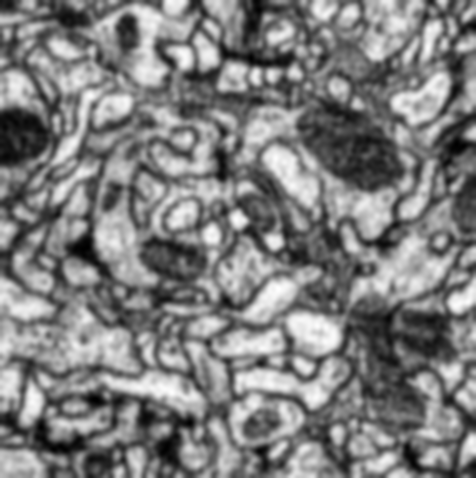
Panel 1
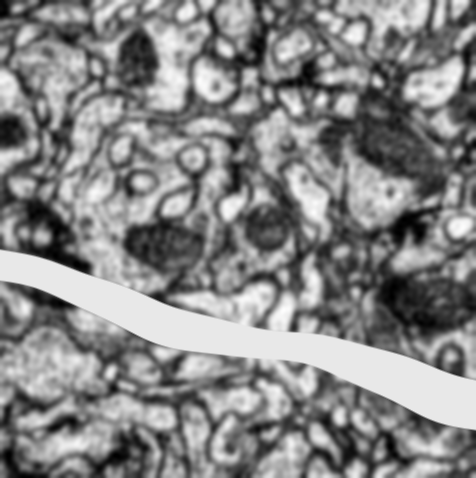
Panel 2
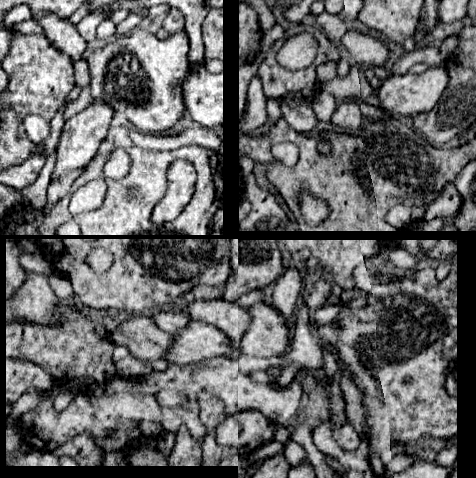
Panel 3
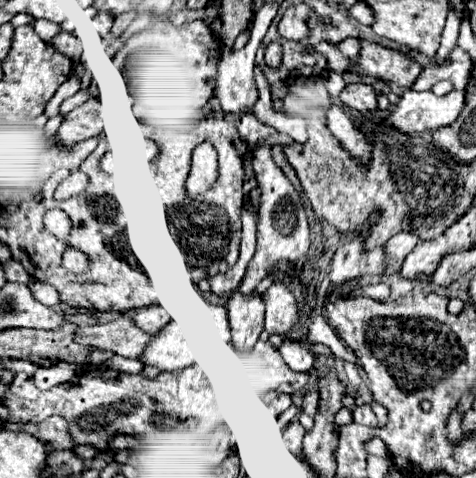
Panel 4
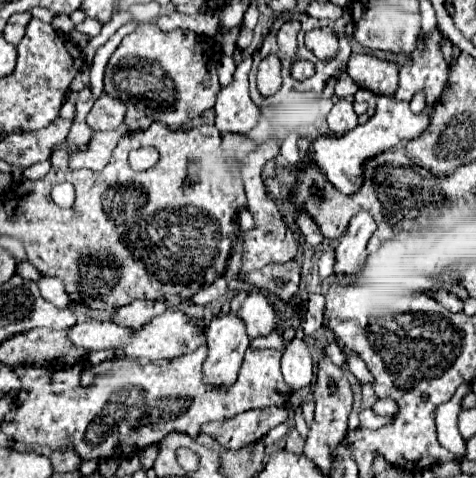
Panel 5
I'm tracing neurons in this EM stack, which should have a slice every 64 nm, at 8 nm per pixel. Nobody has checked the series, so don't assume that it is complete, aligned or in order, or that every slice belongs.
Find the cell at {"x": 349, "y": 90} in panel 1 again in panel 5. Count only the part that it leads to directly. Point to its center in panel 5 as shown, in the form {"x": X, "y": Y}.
{"x": 343, "y": 119}

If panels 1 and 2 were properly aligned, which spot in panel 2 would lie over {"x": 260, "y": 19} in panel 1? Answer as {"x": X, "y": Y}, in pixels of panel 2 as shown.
{"x": 271, "y": 32}

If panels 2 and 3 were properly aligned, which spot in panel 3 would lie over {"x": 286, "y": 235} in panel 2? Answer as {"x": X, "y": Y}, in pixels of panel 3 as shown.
{"x": 269, "y": 252}

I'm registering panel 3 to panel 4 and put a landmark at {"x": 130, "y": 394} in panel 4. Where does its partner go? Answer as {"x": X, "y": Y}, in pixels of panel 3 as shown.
{"x": 143, "y": 394}

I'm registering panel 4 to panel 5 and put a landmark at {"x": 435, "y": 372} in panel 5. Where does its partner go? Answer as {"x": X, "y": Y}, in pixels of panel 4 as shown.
{"x": 435, "y": 380}

